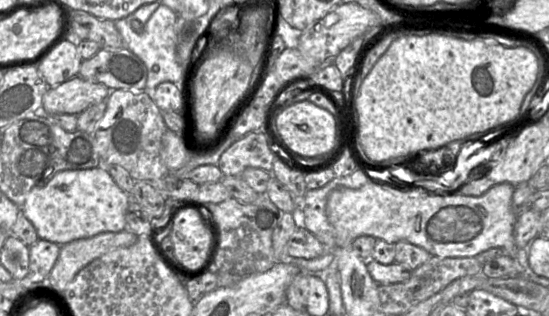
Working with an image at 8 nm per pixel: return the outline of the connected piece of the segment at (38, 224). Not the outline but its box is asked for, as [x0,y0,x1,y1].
[21,167,130,246]

